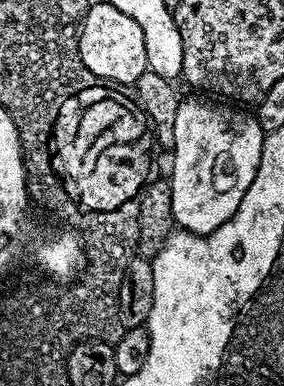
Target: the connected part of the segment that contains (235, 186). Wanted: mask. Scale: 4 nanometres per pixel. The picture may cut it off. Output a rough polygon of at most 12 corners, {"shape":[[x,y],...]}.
{"shape":[[185,98],[170,178],[177,228],[209,235],[258,173],[255,114]]}

